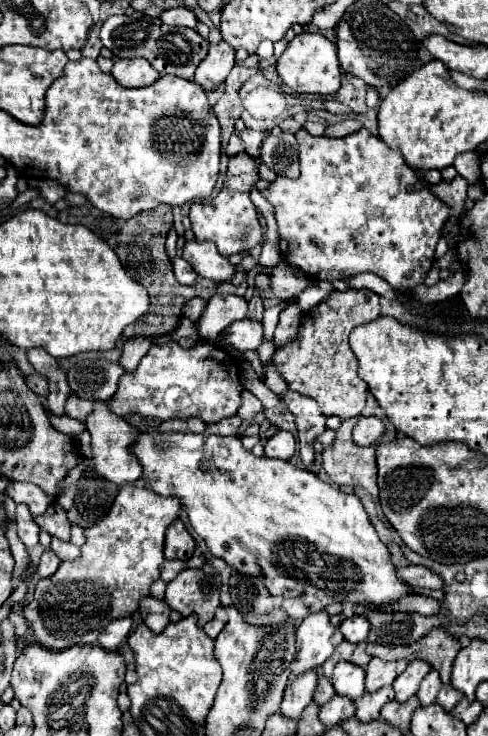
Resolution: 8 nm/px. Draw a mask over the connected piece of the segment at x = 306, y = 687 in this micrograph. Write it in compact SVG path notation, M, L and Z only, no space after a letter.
M310 670L302 676L298 676L298 680L290 680L288 686L286 686L286 692L284 692L284 700L282 700L282 706L280 706L280 712L292 720L300 720L304 708L312 702L312 694L314 694L314 688L318 684L318 676L316 676L316 670Z

